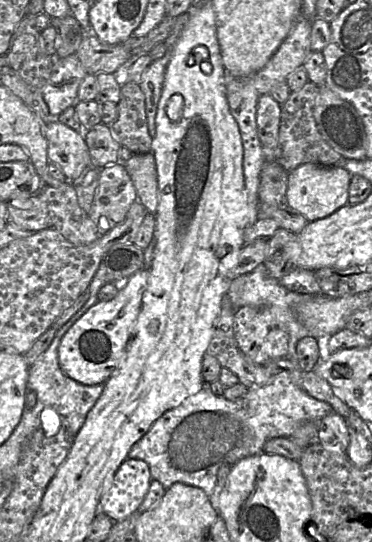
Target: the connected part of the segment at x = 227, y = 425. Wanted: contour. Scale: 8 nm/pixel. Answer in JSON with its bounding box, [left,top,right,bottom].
[129,375,333,502]

